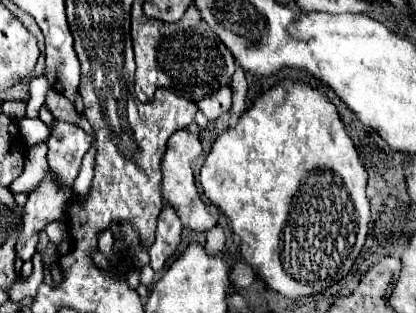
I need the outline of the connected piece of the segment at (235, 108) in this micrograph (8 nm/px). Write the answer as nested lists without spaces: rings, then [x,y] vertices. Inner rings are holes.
[[[236,68],[234,78],[230,82],[230,90],[232,90],[232,108],[230,108],[230,126],[234,126],[240,118],[240,114],[246,110],[246,72],[244,68]]]

